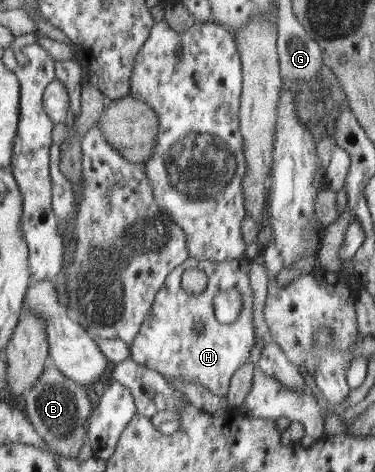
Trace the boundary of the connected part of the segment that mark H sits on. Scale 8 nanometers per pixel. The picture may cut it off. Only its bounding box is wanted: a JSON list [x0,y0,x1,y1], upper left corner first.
[131,256,255,397]

